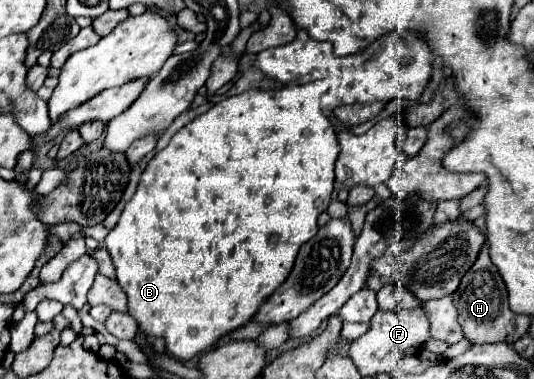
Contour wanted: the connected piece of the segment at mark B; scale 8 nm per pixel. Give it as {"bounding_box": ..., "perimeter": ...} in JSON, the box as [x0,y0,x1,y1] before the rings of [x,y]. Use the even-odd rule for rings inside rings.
{"bounding_box":[105,81,339,361],"perimeter":[[[313,81],[305,85],[289,85],[275,91],[259,91],[251,89],[241,95],[233,95],[229,99],[223,99],[221,103],[213,105],[207,113],[193,119],[189,125],[185,125],[181,131],[177,131],[171,139],[171,143],[159,151],[149,165],[145,167],[139,187],[131,201],[125,205],[119,223],[111,233],[105,237],[105,247],[111,253],[117,281],[127,293],[127,307],[129,315],[135,317],[139,323],[139,331],[145,331],[151,339],[165,339],[165,349],[169,355],[173,355],[179,361],[191,361],[199,357],[201,353],[217,347],[217,343],[231,331],[243,327],[249,323],[255,313],[259,311],[261,303],[287,279],[289,271],[293,269],[295,257],[303,243],[307,243],[313,235],[317,235],[317,219],[319,215],[329,207],[331,193],[335,189],[335,175],[333,175],[333,163],[339,155],[339,143],[333,131],[331,121],[325,117],[321,109],[321,95],[327,91],[325,81]]]}

